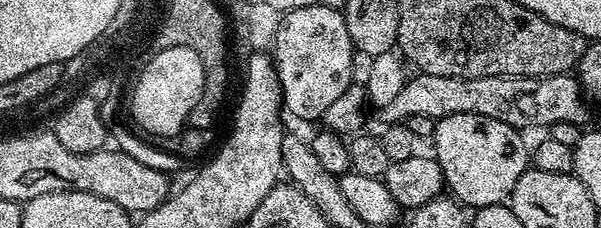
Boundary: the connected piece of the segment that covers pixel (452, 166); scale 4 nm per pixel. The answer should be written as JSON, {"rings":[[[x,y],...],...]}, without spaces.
{"rings":[[[454,113],[435,120],[434,158],[444,174],[447,190],[468,209],[504,203],[518,185],[518,177],[530,167],[530,147],[520,135],[517,128],[478,113]]]}

